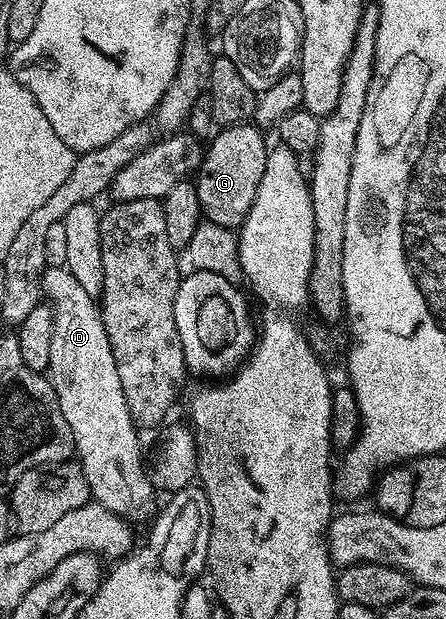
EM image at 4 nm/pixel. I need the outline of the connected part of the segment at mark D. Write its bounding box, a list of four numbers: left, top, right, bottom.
[41,266,159,525]

